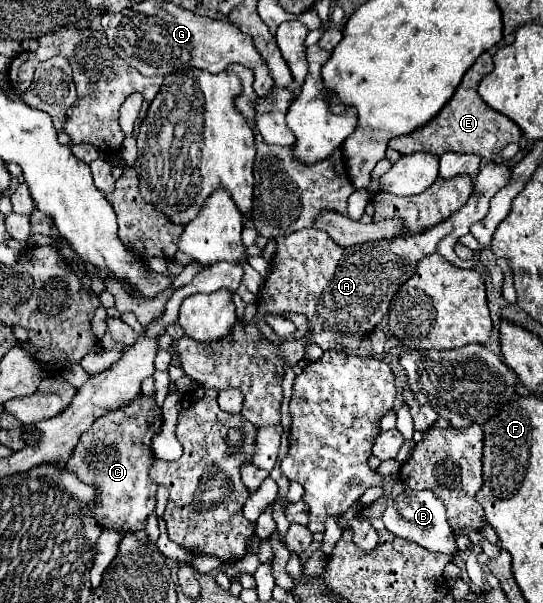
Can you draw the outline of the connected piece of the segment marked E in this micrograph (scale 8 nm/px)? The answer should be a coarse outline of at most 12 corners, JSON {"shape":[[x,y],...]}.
{"shape":[[483,52],[453,98],[409,136],[401,154],[477,154],[493,160],[523,132],[487,106],[477,86],[493,70]]}

